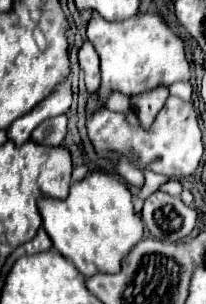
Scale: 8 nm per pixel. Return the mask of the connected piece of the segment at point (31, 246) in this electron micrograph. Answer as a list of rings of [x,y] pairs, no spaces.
[[[42,226],[38,228],[36,236],[34,236],[30,242],[26,242],[26,244],[24,244],[24,248],[26,248],[26,254],[44,252],[44,250],[50,250],[50,246],[52,246],[52,242],[50,242],[50,238],[48,238],[48,234],[46,234],[46,230],[44,230]]]

